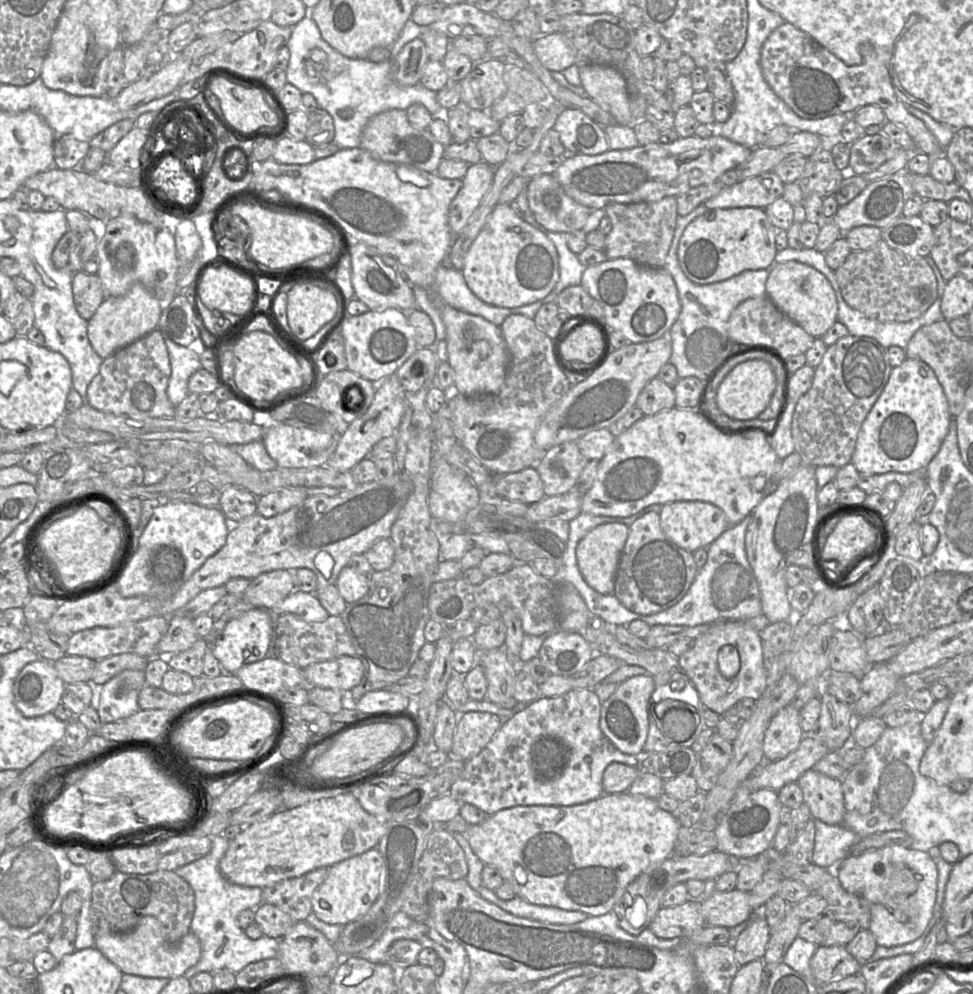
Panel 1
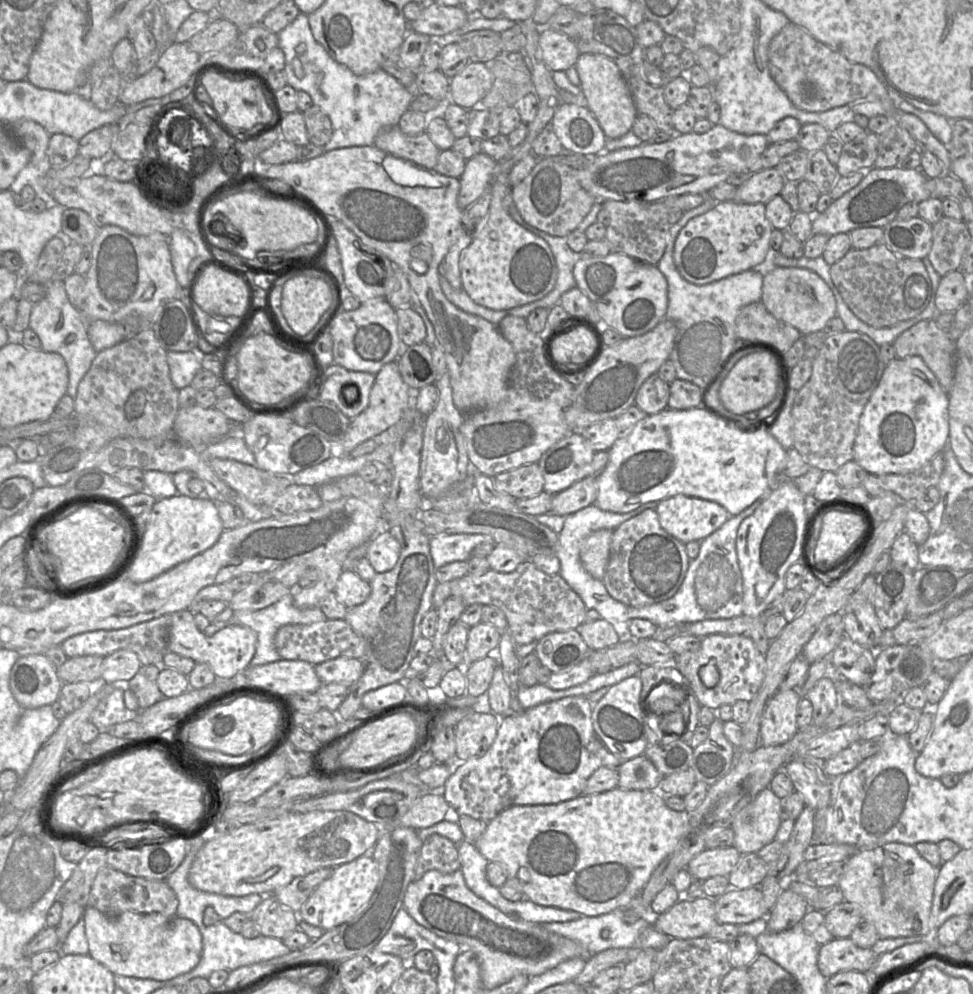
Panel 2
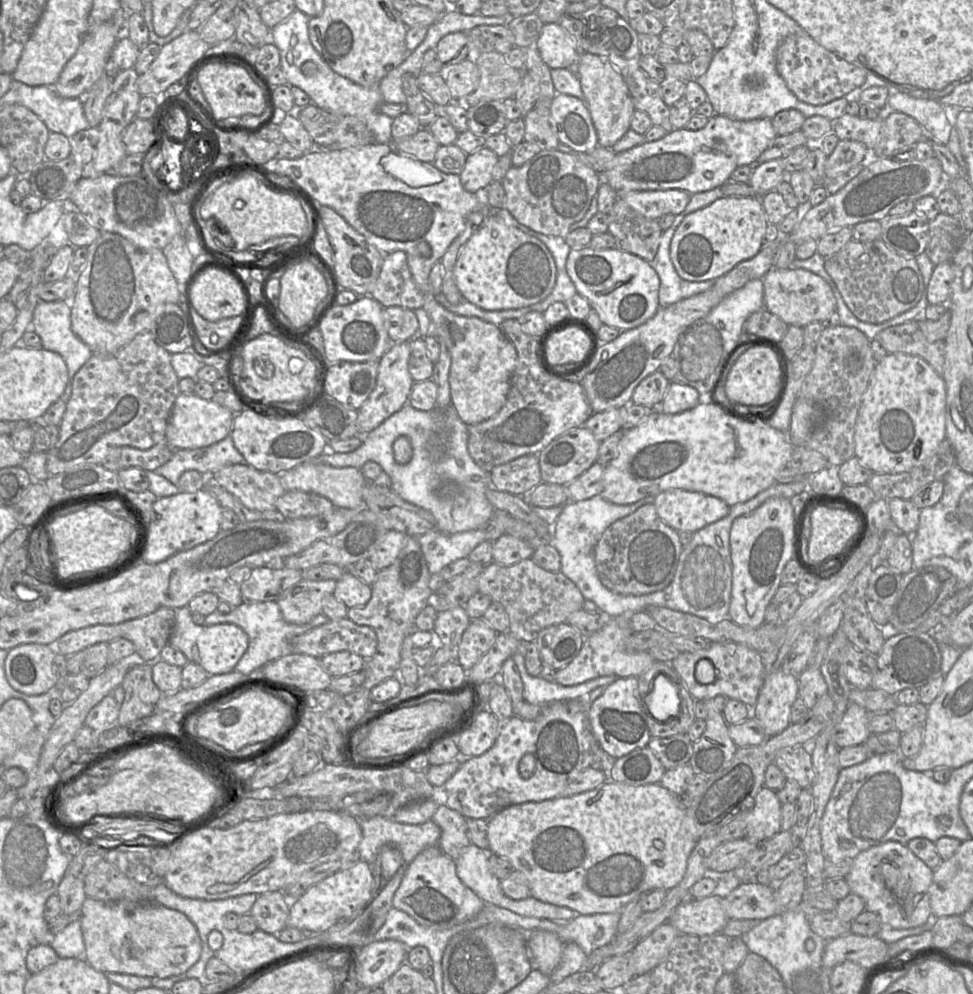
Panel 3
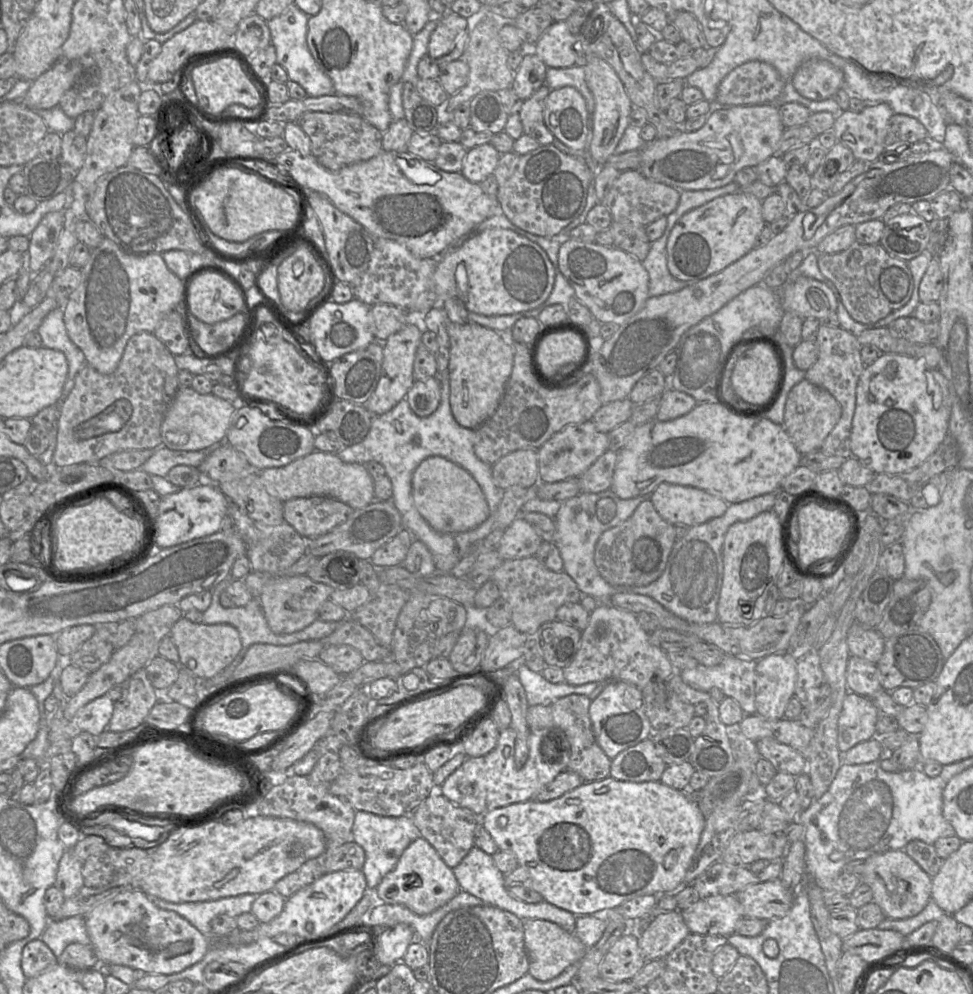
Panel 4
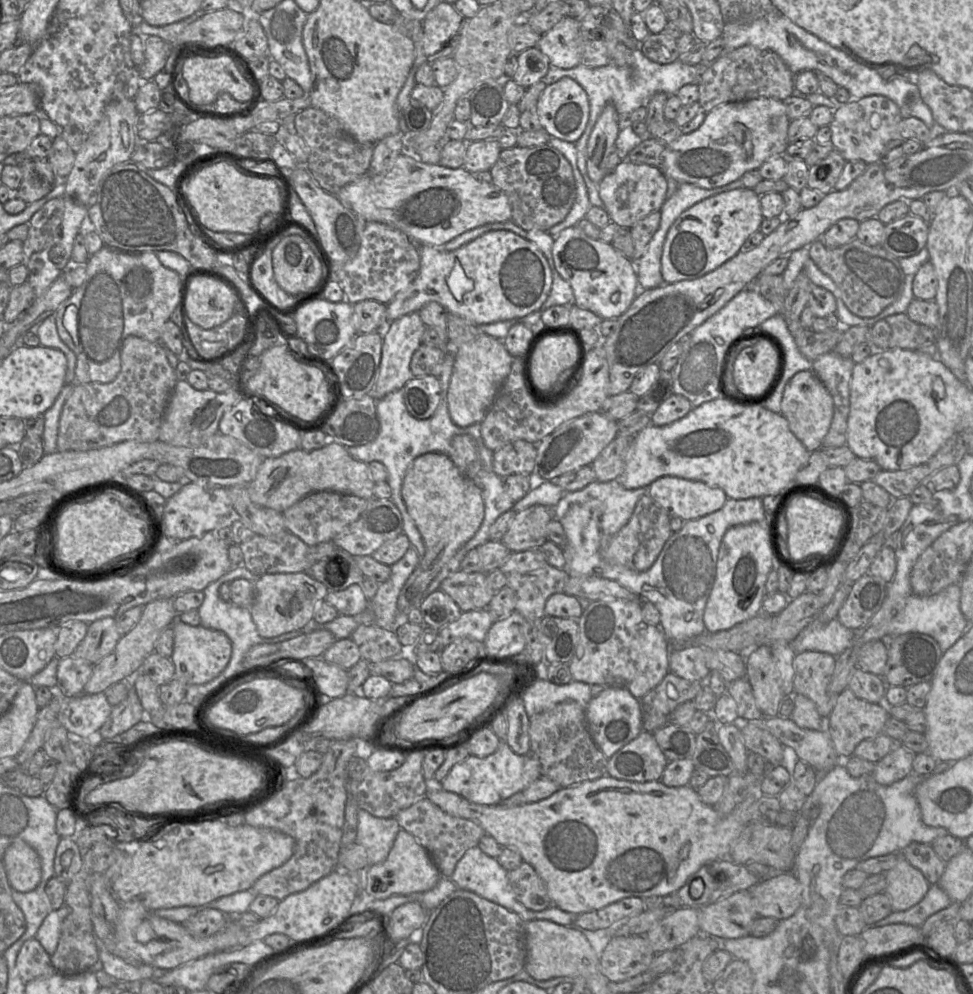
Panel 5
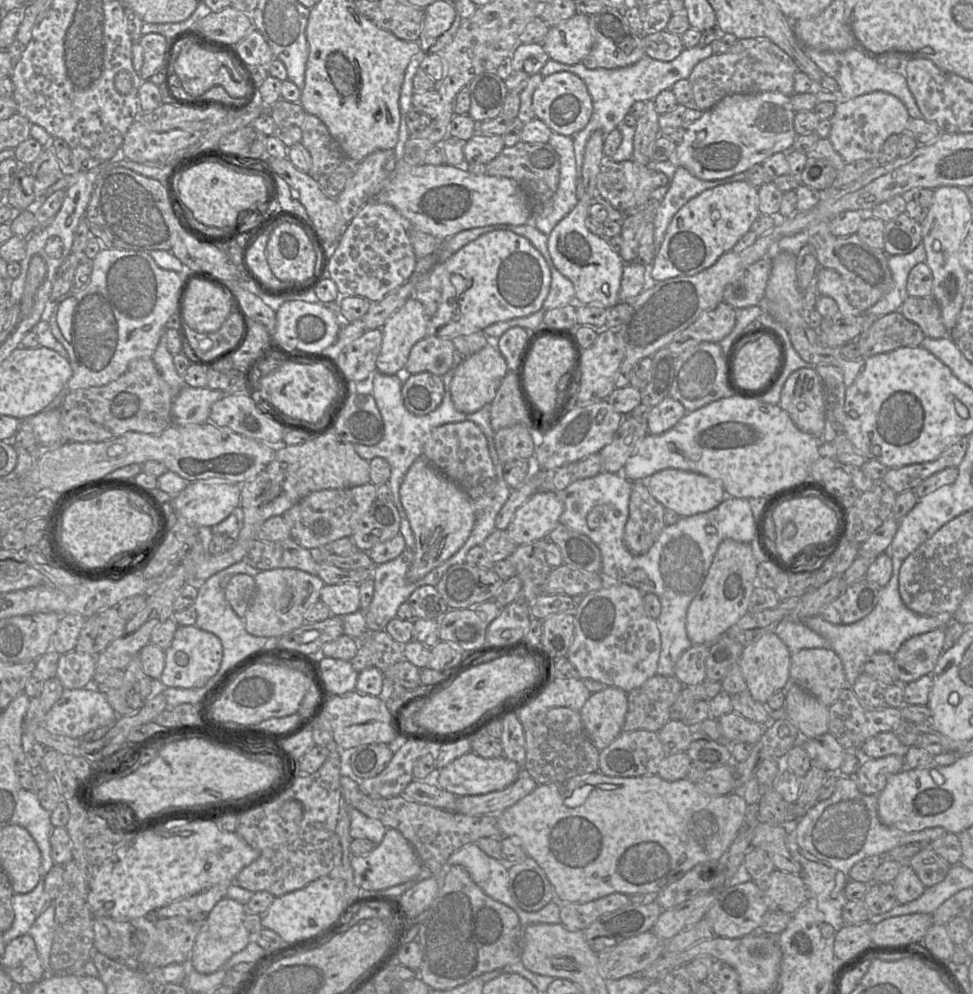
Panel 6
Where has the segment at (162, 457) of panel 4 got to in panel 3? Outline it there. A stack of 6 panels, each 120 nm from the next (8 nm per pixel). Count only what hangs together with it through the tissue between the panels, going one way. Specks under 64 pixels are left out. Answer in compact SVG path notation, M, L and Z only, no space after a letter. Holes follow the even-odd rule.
M229 435L207 447L175 450L171 459L154 472L178 486L179 478L185 471L195 470L209 477L223 467L241 463L245 463L244 458Z

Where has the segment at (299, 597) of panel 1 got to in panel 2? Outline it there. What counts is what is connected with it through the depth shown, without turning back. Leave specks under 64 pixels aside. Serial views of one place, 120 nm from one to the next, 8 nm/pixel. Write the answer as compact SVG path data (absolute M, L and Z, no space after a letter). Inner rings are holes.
M290 592L283 596L279 601L266 608L254 611L234 611L234 615L229 621L210 622L203 632L206 636L212 636L219 630L234 624L249 627L257 634L256 650L254 657L250 662L250 667L256 667L282 659L275 648L275 636L280 627L288 624L308 625L315 622L324 621L326 619L326 615L319 607L311 607L307 609L297 608L293 602L293 592Z

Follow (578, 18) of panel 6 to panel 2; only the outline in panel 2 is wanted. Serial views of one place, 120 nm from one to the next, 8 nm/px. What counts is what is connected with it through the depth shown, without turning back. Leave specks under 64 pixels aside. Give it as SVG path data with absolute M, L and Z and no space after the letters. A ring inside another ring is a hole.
M548 27L540 29L539 44L545 64L551 71L567 71L576 66L580 52L567 35Z

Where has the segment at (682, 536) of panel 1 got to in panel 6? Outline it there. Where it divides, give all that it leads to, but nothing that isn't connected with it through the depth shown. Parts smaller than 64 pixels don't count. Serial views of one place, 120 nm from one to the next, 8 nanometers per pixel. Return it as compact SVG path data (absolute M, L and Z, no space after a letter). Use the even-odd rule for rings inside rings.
M668 468L658 471L646 480L651 495L665 508L680 517L704 513L717 507L727 497L723 486L702 474L680 469Z

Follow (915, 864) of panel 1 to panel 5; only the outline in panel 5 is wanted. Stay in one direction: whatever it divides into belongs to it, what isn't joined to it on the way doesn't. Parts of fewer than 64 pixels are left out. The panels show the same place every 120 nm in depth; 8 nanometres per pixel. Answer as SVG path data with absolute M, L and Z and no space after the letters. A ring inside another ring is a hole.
M906 859L885 872L885 878L884 893L890 899L893 912L908 910L919 903L930 887L924 875Z

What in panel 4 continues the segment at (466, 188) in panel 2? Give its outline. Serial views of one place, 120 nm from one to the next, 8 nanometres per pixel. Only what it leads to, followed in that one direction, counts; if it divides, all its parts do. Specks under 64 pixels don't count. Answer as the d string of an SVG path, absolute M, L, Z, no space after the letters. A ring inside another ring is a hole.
M491 143L469 149L461 173L469 181L479 184L494 173L500 155Z

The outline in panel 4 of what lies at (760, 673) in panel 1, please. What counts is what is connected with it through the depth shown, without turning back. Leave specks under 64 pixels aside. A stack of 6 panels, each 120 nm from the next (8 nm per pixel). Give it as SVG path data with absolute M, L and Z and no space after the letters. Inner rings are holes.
M725 655L718 665L707 667L698 664L682 670L679 675L694 689L704 692L720 689L726 697L737 701L746 716L756 714L755 668L754 660Z

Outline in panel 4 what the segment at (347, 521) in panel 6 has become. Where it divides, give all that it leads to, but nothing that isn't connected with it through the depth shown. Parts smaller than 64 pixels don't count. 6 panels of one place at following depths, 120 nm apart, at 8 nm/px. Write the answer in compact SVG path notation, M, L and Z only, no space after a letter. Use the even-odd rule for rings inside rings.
M329 496L298 497L283 502L284 521L307 541L326 534L353 512L352 507Z

